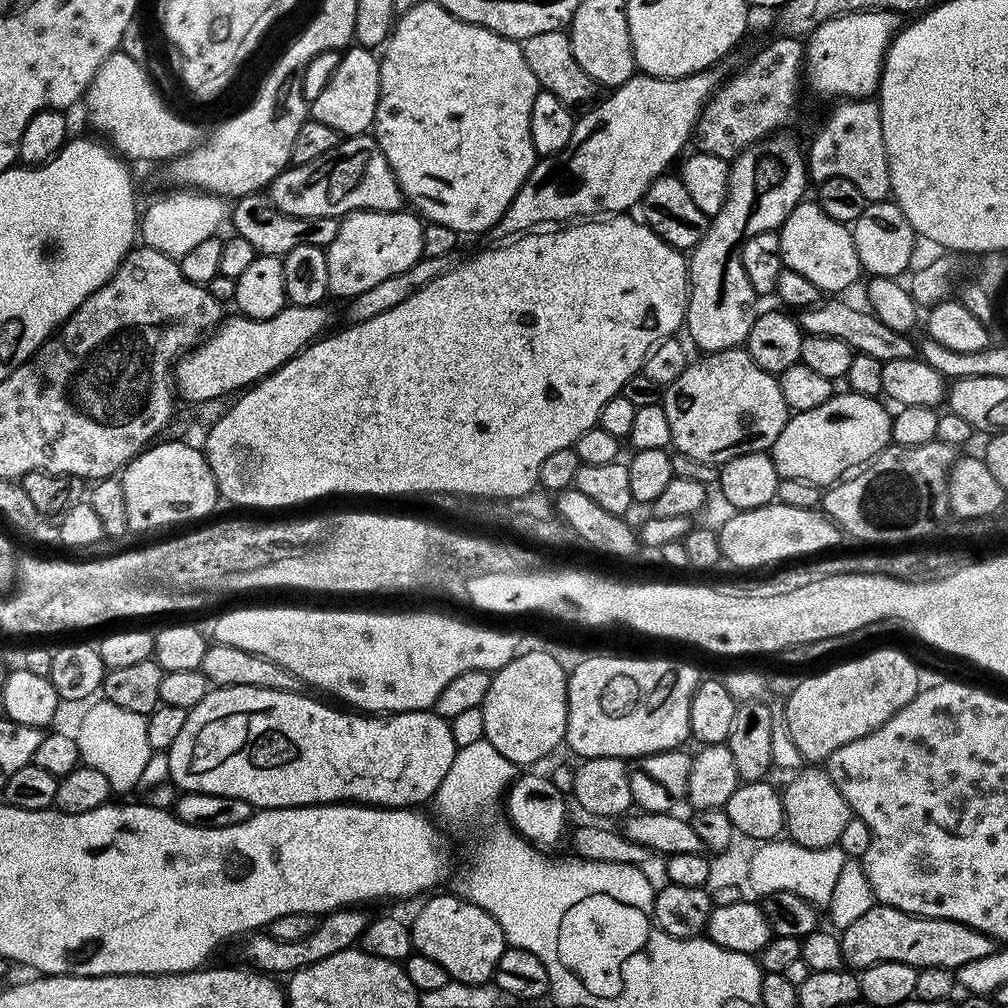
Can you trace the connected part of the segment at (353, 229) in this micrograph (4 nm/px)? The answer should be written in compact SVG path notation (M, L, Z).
M412 210L349 212L340 220L338 234L334 234L334 242L326 249L330 266L329 293L333 297L351 298L362 294L362 290L374 290L385 278L410 270L410 266L424 256L423 233L421 217Z

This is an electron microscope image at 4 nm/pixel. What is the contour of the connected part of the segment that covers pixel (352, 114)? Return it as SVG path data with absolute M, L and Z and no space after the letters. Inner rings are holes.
M359 46L349 47L341 56L344 57L340 65L333 70L324 89L316 97L311 97L310 116L318 123L332 128L341 137L363 136L376 123L380 97L380 62L373 49Z

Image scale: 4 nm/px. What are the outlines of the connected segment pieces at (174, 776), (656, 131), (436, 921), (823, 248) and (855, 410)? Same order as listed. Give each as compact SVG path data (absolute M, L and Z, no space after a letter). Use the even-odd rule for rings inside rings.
M234 686L233 688L213 687L205 697L193 708L187 709L187 716L173 744L168 748L168 771L171 783L176 783L184 792L205 792L219 796L242 798L252 804L253 809L265 808L306 808L314 804L342 804L355 802L365 806L381 808L407 808L420 806L423 800L431 801L442 786L450 766L458 751L454 742L451 723L436 715L435 711L423 712L393 712L391 714L361 714L356 710L339 712L312 696L303 696L300 690L285 690L282 688L255 688L254 686Z
M713 66L695 72L692 76L679 76L673 80L633 74L626 83L611 89L607 93L608 97L597 108L589 107L589 112L575 121L569 144L562 151L537 159L532 173L528 175L514 202L510 202L506 214L500 220L498 232L504 238L512 238L529 230L551 225L548 224L551 220L568 222L573 218L588 218L593 214L624 214L632 210L628 208L635 204L637 207L643 201L649 186L671 169L668 167L671 166L672 159L685 151L684 143L693 139L696 119L707 104L709 96L722 83L720 70Z
M459 895L431 896L410 920L413 949L438 962L453 980L466 984L489 983L495 977L498 958L502 958L506 947L502 926L486 910Z
M801 202L788 215L786 222L779 228L780 253L784 267L802 274L824 294L844 294L848 287L862 276L858 262L858 250L854 250L854 238L849 225L830 218L820 209L819 203Z
M851 390L833 394L822 406L789 415L782 434L772 443L770 455L781 480L805 480L811 484L831 486L853 470L871 462L878 453L889 447L892 438L892 416L874 396L863 396Z

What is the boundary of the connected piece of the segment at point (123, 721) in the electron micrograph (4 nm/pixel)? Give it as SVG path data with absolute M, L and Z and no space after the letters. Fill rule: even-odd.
M107 700L98 701L88 706L90 708L74 732L81 763L106 775L113 793L124 794L139 787L141 774L153 753L148 742L147 717Z

